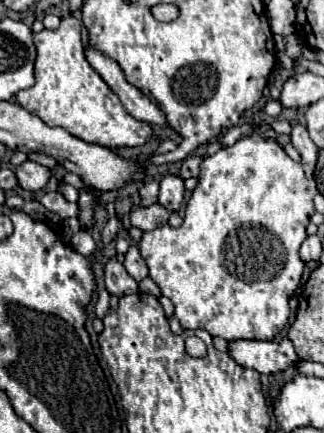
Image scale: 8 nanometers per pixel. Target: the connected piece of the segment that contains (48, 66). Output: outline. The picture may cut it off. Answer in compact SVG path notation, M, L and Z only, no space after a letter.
M65 16L57 30L43 30L33 34L33 38L37 46L35 84L17 94L17 102L23 108L37 114L47 126L59 126L83 142L105 148L141 146L151 138L151 126L127 114L119 98L89 66L83 54L81 22L77 18Z

